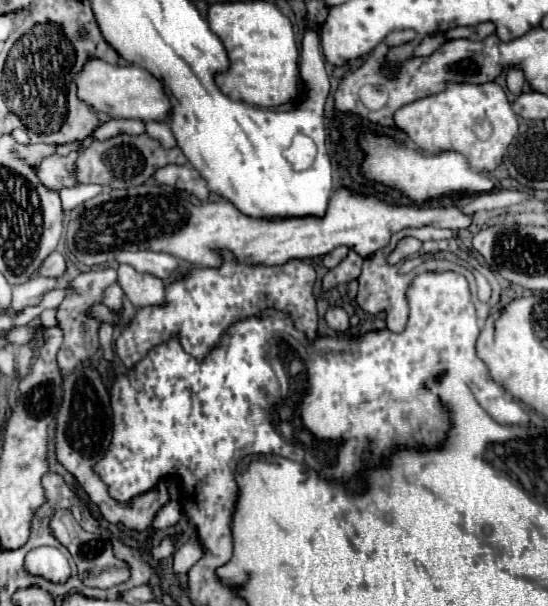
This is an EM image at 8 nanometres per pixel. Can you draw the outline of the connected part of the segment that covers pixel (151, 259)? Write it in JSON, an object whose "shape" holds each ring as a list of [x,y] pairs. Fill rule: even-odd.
{"shape":[[[139,250],[139,252],[117,252],[115,260],[121,264],[131,264],[139,272],[151,272],[157,278],[165,280],[169,278],[169,272],[177,268],[177,258],[165,252],[151,252],[151,250]]]}

